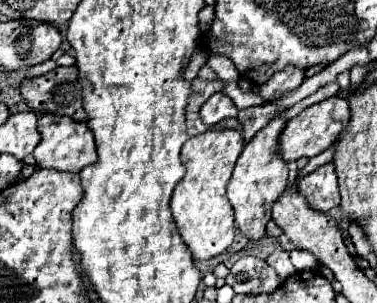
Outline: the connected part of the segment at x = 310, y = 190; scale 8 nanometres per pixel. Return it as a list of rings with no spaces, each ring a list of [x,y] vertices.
[[[332,163],[308,173],[302,181],[298,181],[298,189],[316,211],[328,213],[330,209],[340,205],[338,177]]]

